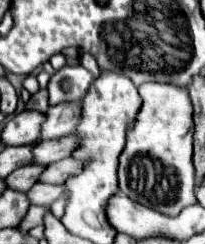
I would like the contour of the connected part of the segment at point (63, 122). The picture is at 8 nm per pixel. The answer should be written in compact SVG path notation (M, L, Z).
M59 103L47 109L47 121L43 123L41 139L57 139L75 131L81 121L79 103Z

